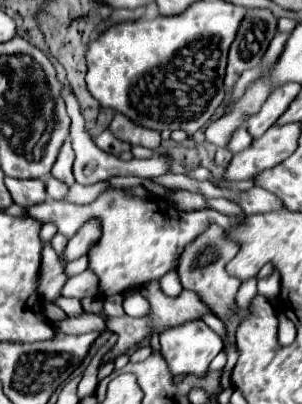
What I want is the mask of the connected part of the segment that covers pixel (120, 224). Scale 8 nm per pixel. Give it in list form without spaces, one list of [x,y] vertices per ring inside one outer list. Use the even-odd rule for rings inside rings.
[[[121,190],[103,192],[95,202],[87,206],[47,200],[39,206],[27,208],[27,216],[39,222],[55,222],[58,232],[68,239],[76,234],[83,222],[87,222],[87,218],[101,218],[103,236],[90,250],[91,255],[97,252],[97,257],[89,257],[88,268],[99,278],[99,292],[105,292],[105,296],[123,294],[127,288],[139,288],[141,282],[159,280],[167,270],[177,266],[179,254],[183,252],[185,244],[199,236],[199,232],[203,232],[211,222],[225,224],[225,228],[229,228],[239,226],[245,220],[245,216],[227,216],[213,208],[183,212],[161,198],[139,200]]]

